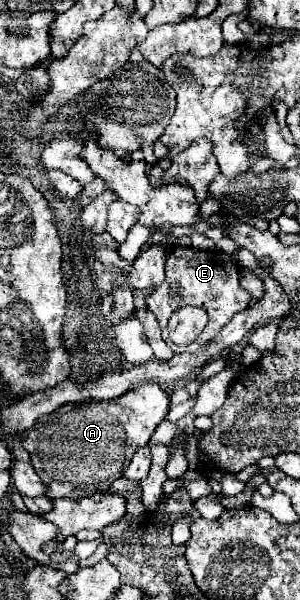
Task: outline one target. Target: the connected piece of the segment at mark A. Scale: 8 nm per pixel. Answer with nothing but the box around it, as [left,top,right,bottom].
[24,383,170,499]

